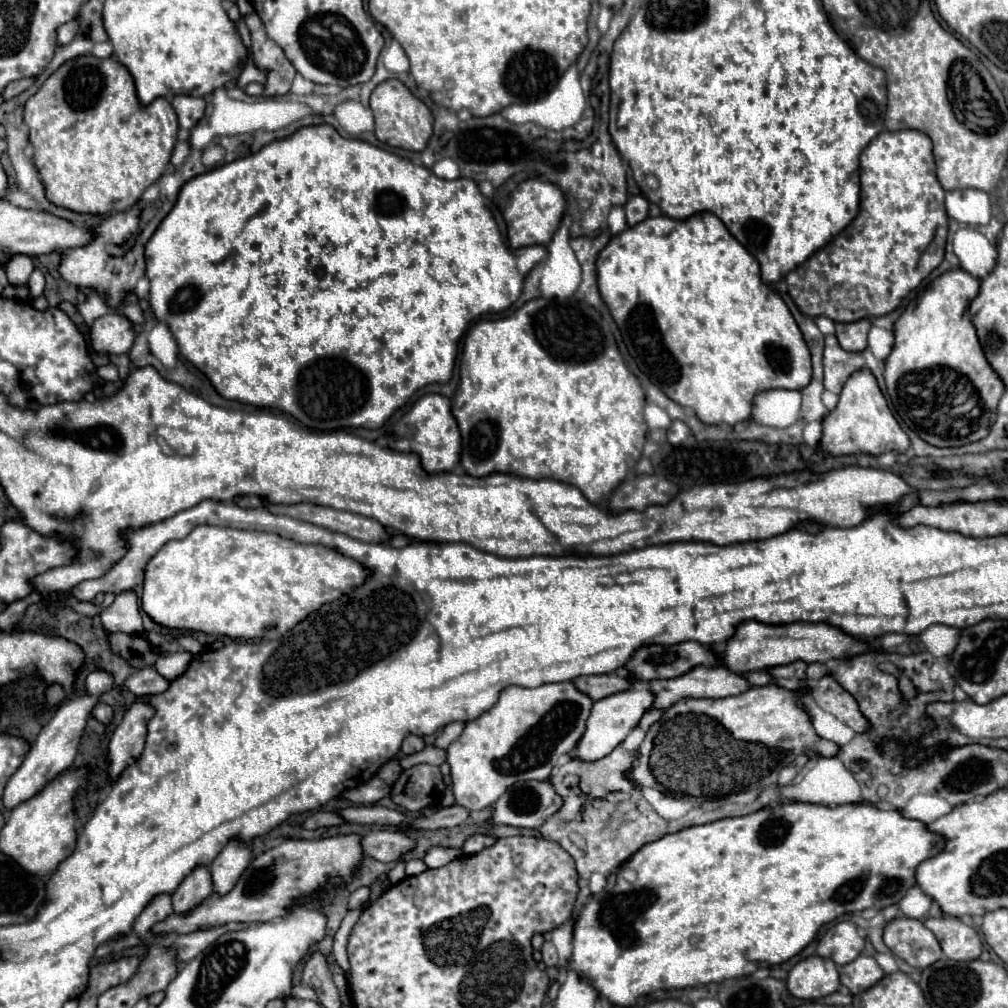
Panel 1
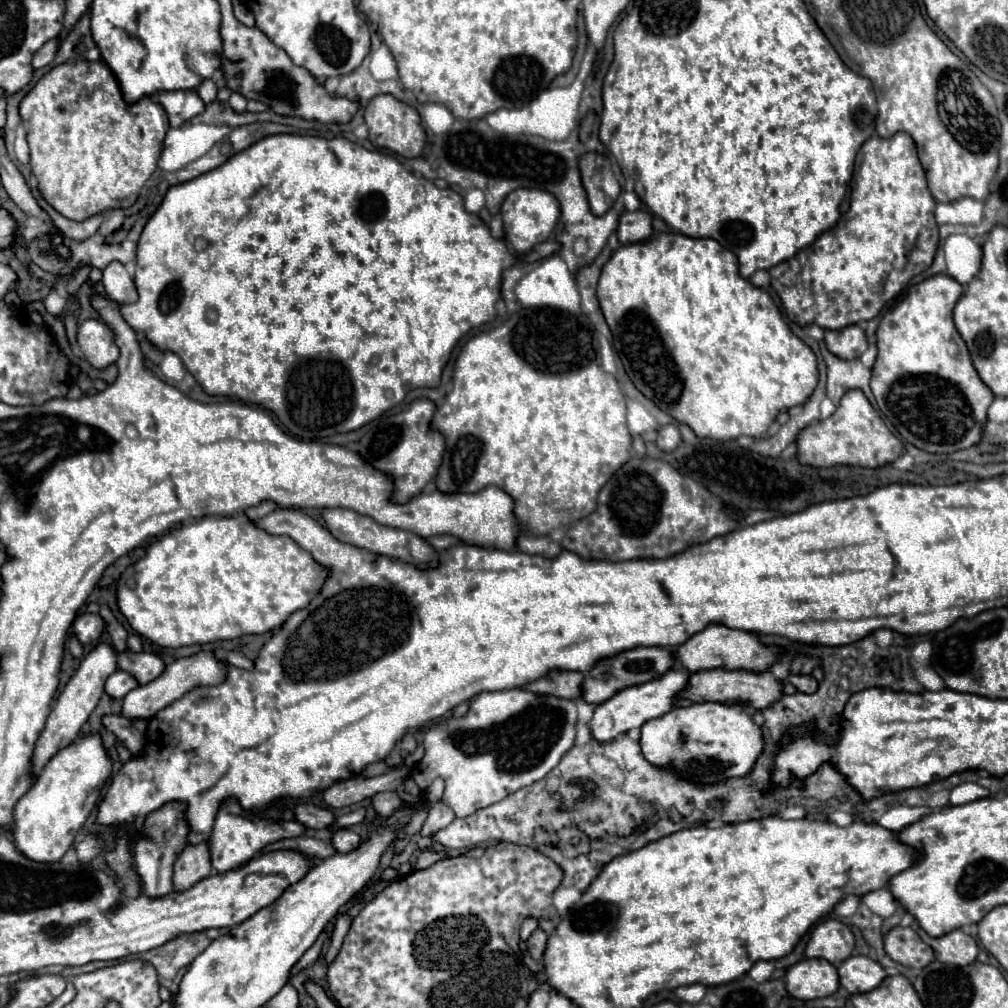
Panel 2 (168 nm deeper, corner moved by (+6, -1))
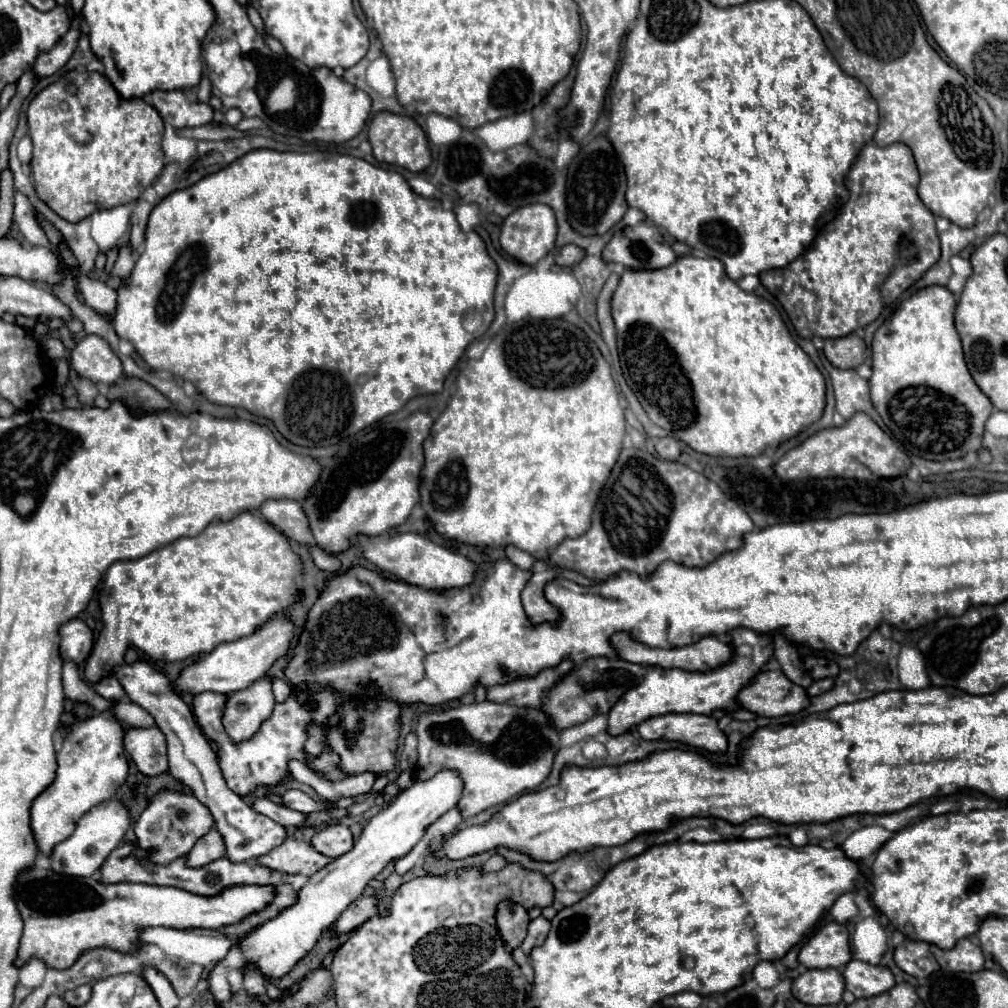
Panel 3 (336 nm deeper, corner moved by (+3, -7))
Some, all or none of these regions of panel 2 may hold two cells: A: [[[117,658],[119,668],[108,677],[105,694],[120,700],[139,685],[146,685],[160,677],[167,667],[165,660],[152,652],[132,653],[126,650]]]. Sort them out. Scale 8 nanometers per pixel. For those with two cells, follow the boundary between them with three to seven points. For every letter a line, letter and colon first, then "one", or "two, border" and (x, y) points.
A: two, border (119, 669), (127, 670), (140, 684)

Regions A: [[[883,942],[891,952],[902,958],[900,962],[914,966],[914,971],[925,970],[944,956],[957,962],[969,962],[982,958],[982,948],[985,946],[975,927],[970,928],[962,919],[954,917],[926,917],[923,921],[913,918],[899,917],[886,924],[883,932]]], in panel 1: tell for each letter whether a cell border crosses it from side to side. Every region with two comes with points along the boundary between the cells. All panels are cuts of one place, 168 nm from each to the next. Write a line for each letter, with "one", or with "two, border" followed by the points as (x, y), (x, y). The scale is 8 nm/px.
A: two, border (923, 921), (923, 924), (937, 940), (944, 955)

